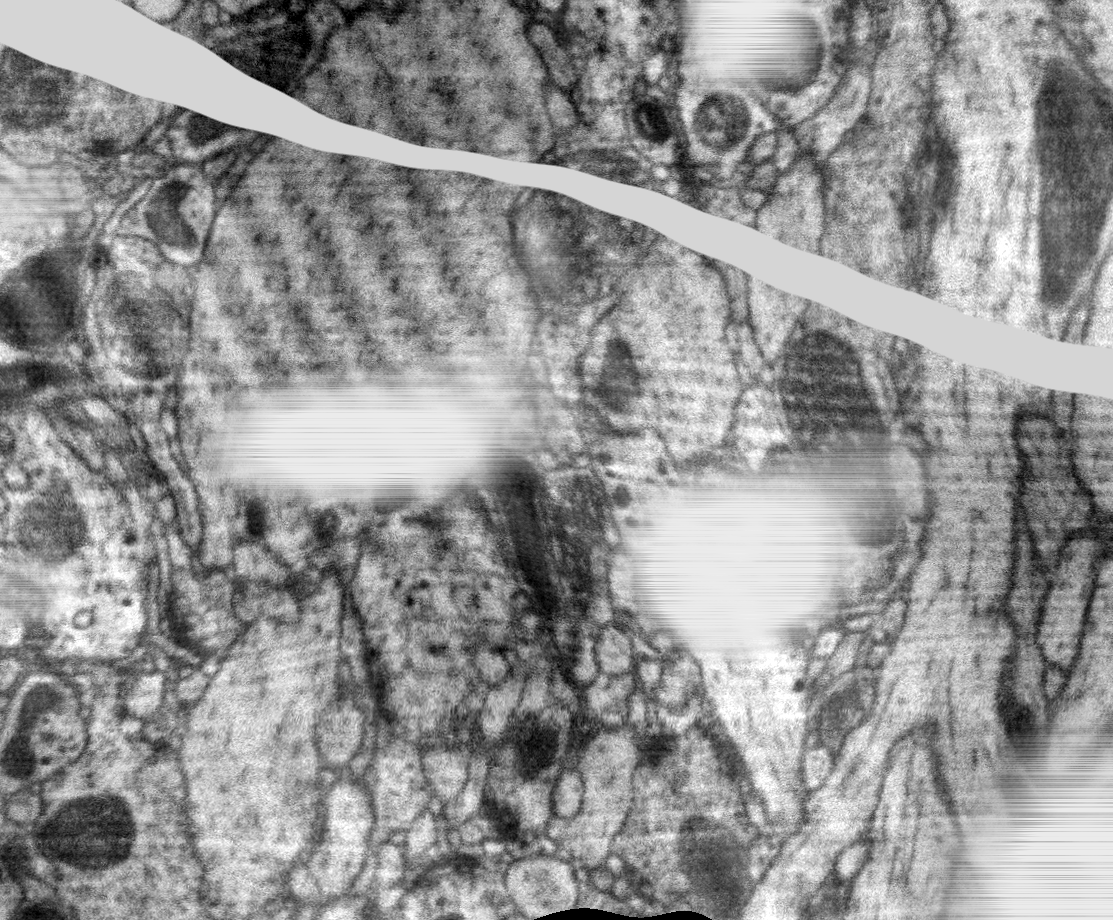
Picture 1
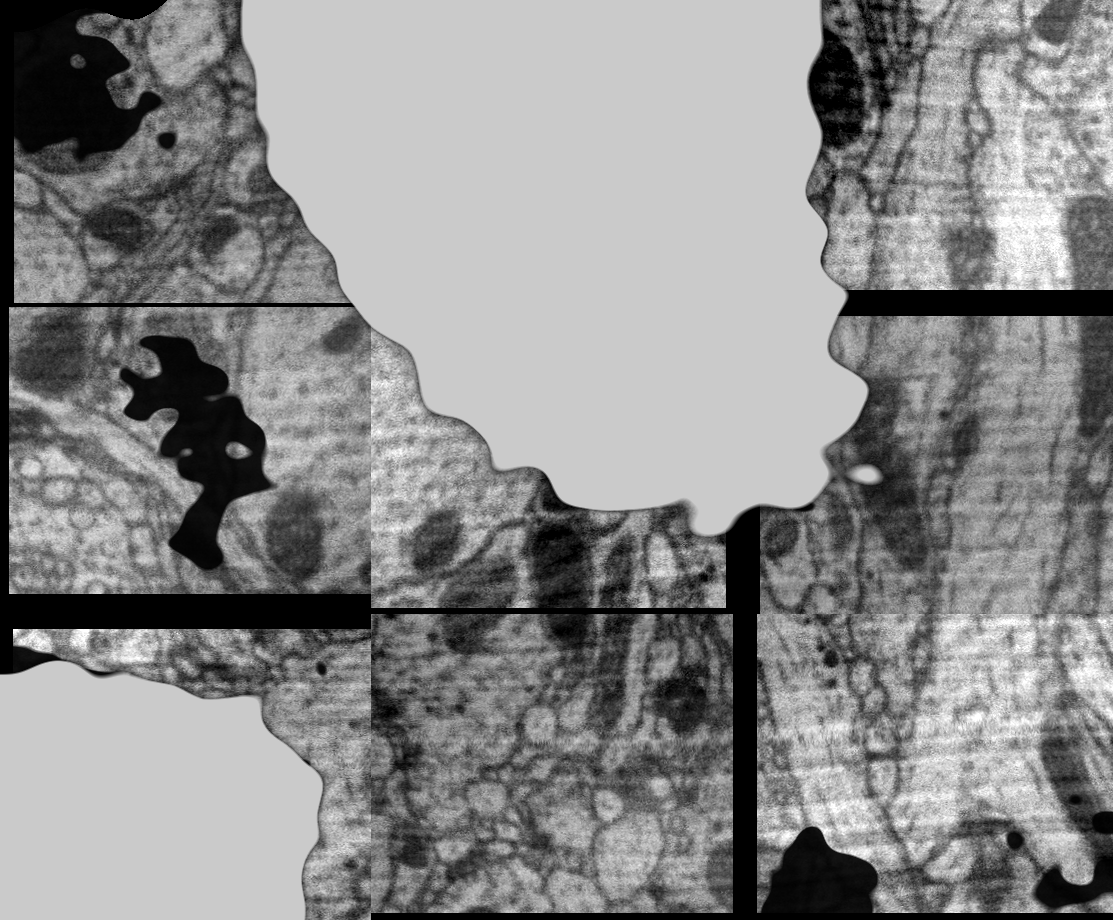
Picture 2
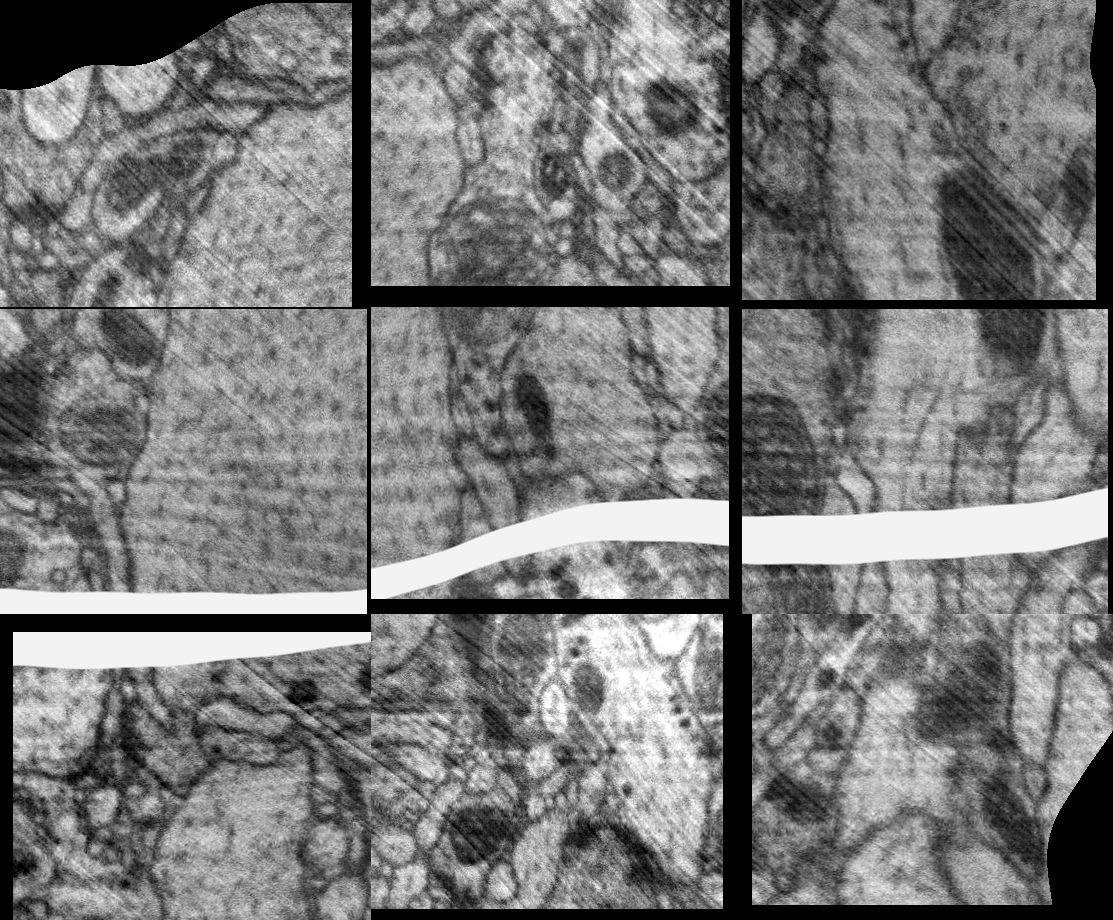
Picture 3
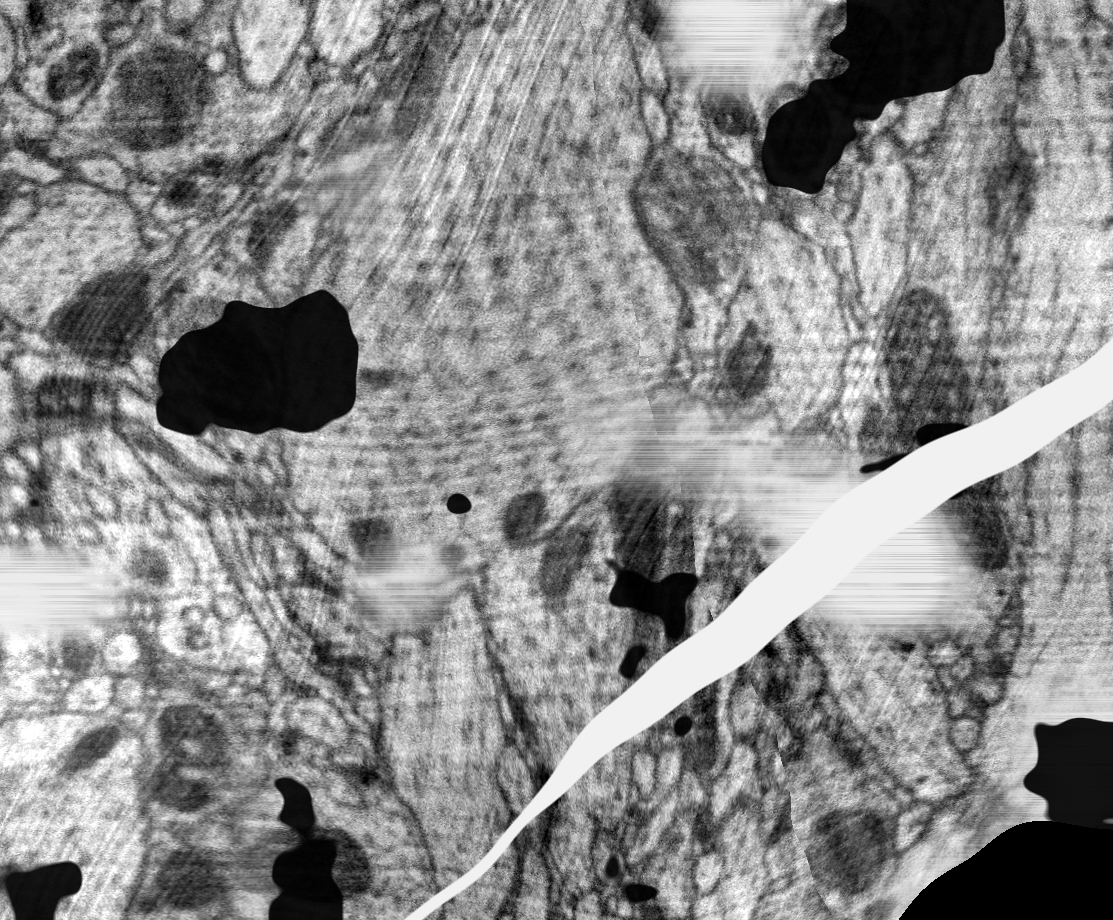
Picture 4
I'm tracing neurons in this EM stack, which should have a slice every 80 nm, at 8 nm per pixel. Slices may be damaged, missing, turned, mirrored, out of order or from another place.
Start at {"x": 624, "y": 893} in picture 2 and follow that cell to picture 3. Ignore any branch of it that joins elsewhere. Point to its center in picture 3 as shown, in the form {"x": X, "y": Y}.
{"x": 536, "y": 859}

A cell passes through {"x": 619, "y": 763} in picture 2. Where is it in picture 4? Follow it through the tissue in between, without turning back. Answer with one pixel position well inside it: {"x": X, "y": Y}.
{"x": 723, "y": 797}

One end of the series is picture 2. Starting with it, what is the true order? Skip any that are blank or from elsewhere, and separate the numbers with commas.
2, 4, 1, 3

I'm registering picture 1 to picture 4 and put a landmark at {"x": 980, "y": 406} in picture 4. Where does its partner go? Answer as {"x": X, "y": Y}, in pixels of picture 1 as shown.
{"x": 899, "y": 452}

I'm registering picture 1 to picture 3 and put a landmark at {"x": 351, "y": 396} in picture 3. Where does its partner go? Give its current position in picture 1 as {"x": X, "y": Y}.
{"x": 404, "y": 316}

